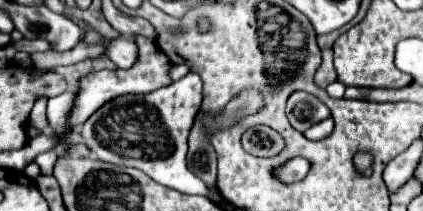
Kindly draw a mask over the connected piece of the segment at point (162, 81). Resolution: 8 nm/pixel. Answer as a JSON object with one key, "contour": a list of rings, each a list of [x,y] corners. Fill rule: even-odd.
{"contour":[[[135,36],[135,42],[139,46],[139,62],[129,68],[129,70],[101,70],[85,76],[79,84],[79,94],[71,112],[71,124],[73,126],[81,126],[91,114],[95,114],[105,102],[117,98],[117,96],[125,96],[125,94],[149,94],[153,90],[165,88],[171,84],[169,78],[169,68],[171,62],[167,60],[167,56],[159,50],[157,44],[153,44],[155,40],[143,38],[143,36]]]}

